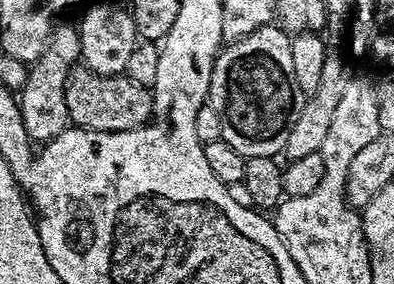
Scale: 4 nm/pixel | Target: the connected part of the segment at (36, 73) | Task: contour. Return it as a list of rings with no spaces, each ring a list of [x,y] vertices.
[[[54,25],[53,34],[45,51],[37,57],[37,61],[28,67],[25,84],[19,91],[23,128],[27,128],[29,141],[44,144],[59,136],[59,132],[70,129],[71,123],[67,112],[67,96],[65,89],[69,76],[73,73],[81,57],[81,31],[76,25]]]

